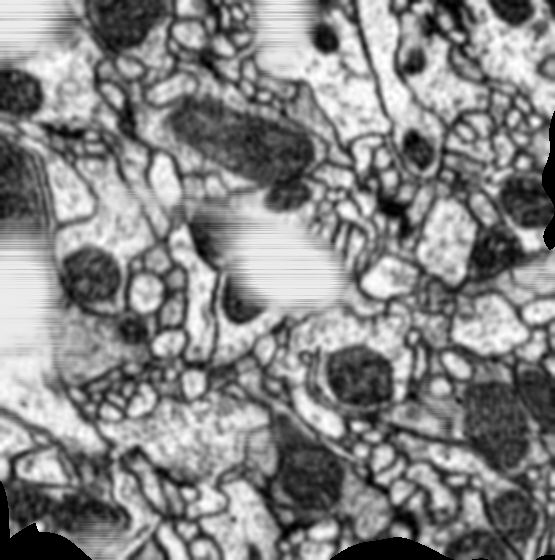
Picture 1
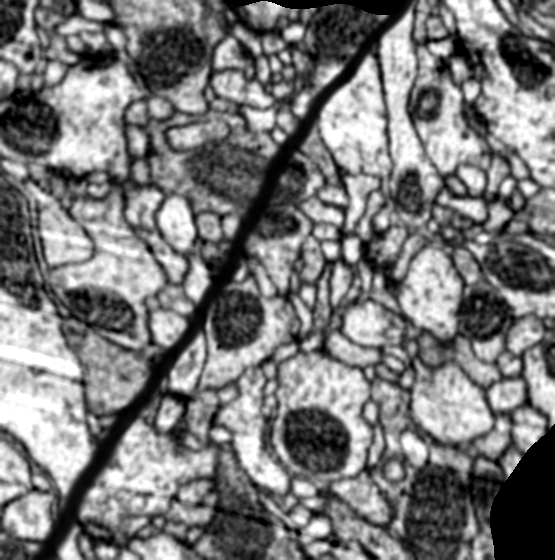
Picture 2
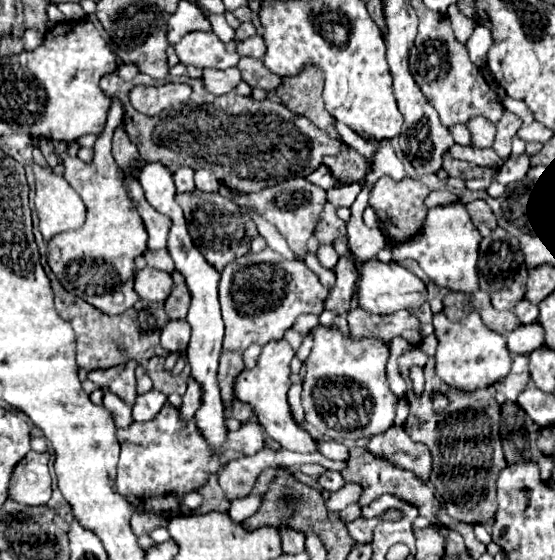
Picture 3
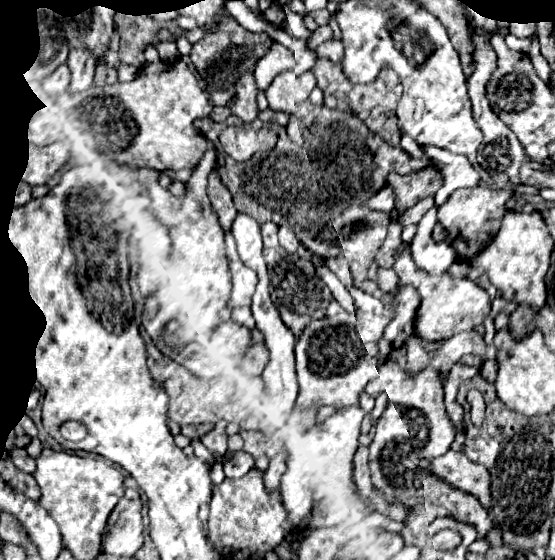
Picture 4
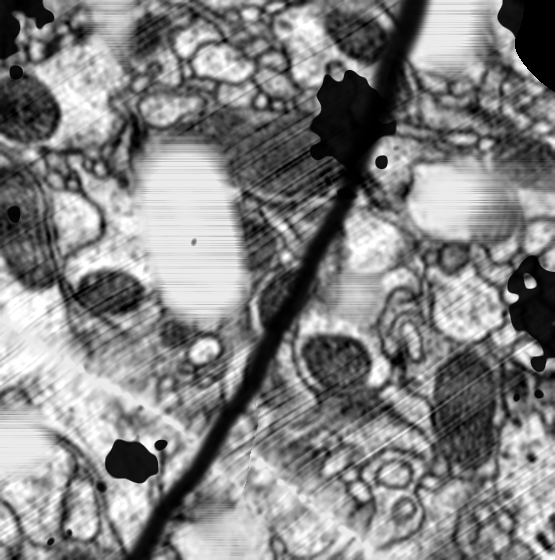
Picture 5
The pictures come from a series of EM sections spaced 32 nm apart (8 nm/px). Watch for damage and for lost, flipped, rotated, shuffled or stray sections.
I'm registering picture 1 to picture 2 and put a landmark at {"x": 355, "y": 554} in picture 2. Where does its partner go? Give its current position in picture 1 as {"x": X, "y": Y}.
{"x": 428, "y": 470}

